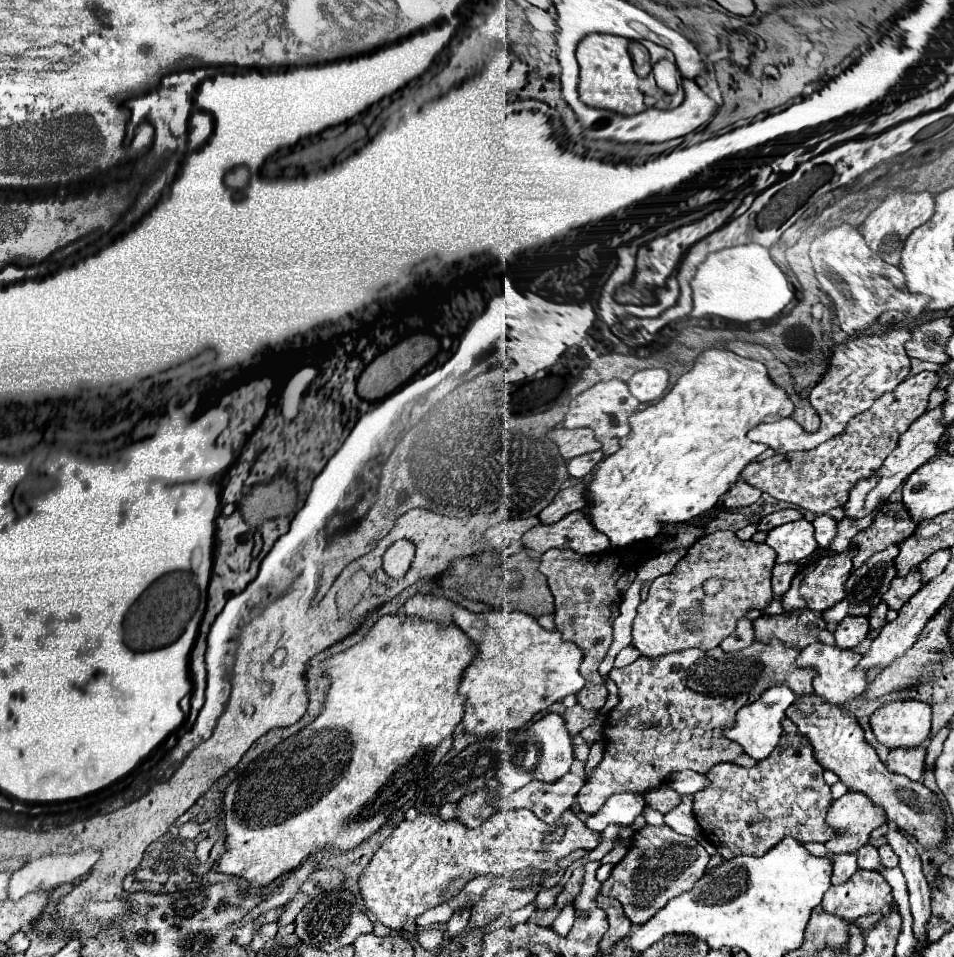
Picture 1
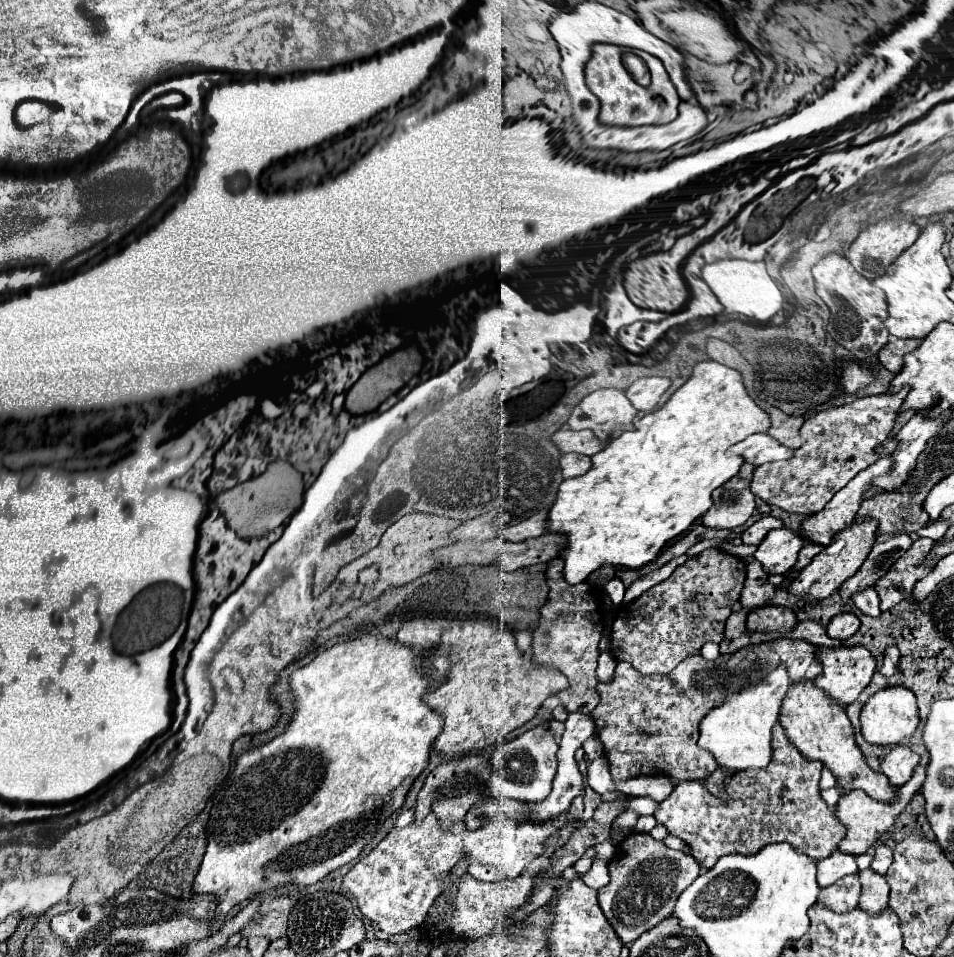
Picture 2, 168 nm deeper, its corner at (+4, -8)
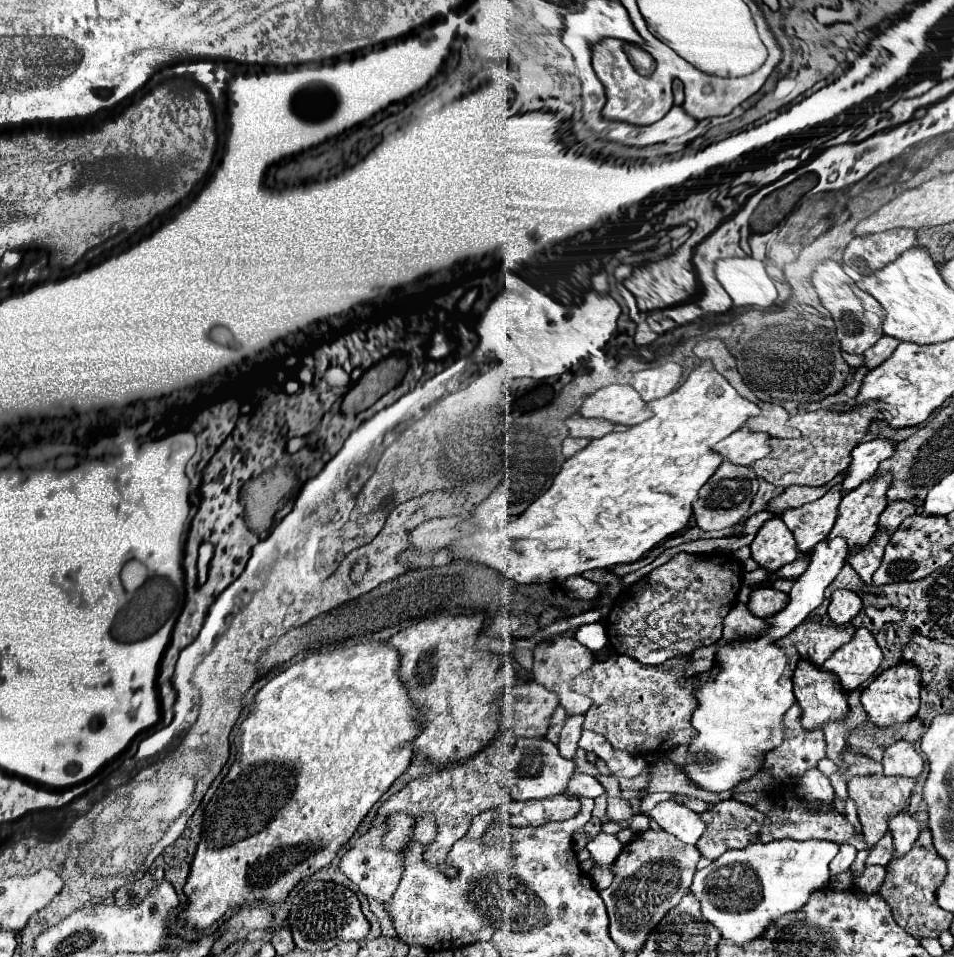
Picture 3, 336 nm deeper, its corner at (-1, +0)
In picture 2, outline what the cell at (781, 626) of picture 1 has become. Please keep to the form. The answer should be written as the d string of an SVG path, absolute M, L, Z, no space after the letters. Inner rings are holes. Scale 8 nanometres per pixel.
M766 605L748 615L746 627L760 633L792 633L798 625L798 617L788 607Z

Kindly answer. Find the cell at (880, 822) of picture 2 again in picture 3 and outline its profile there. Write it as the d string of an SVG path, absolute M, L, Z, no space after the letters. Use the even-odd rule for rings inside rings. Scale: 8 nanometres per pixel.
M851 777L847 781L849 787L849 797L855 801L857 805L857 813L859 813L859 821L863 825L863 839L867 845L875 845L885 833L887 833L887 817L895 815L899 811L905 809L907 799L915 787L915 779L909 777Z

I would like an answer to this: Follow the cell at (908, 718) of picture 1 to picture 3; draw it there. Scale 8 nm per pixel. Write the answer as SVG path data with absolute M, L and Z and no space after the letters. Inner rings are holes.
M903 661L903 663L897 663L889 669L885 669L881 675L877 675L863 689L861 703L863 703L869 719L879 727L907 723L919 711L919 691L921 691L921 671L915 667L915 663Z

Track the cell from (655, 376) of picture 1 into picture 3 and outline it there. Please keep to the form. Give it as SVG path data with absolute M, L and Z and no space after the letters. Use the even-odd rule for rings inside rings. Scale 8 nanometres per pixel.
M663 363L663 365L653 367L653 369L637 371L633 375L633 379L631 379L631 385L637 389L641 399L647 403L651 399L669 395L679 385L681 373L683 373L681 365L677 365L677 363Z

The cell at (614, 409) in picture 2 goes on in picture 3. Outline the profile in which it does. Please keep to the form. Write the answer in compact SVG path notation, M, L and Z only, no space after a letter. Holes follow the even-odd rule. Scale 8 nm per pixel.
M609 385L595 391L585 399L579 413L583 417L601 417L621 425L637 425L653 415L631 385Z

